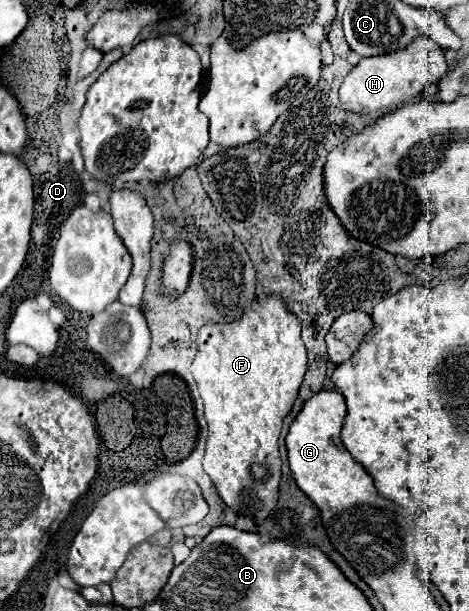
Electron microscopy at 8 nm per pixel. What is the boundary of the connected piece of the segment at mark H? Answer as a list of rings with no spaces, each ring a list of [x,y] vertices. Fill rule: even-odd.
[[[417,37],[405,49],[375,57],[363,57],[349,71],[343,85],[339,87],[339,99],[345,109],[355,113],[391,111],[397,109],[401,103],[419,97],[423,89],[431,83],[437,83],[439,77],[443,77],[443,73],[447,73],[447,61],[443,49],[429,37]]]

